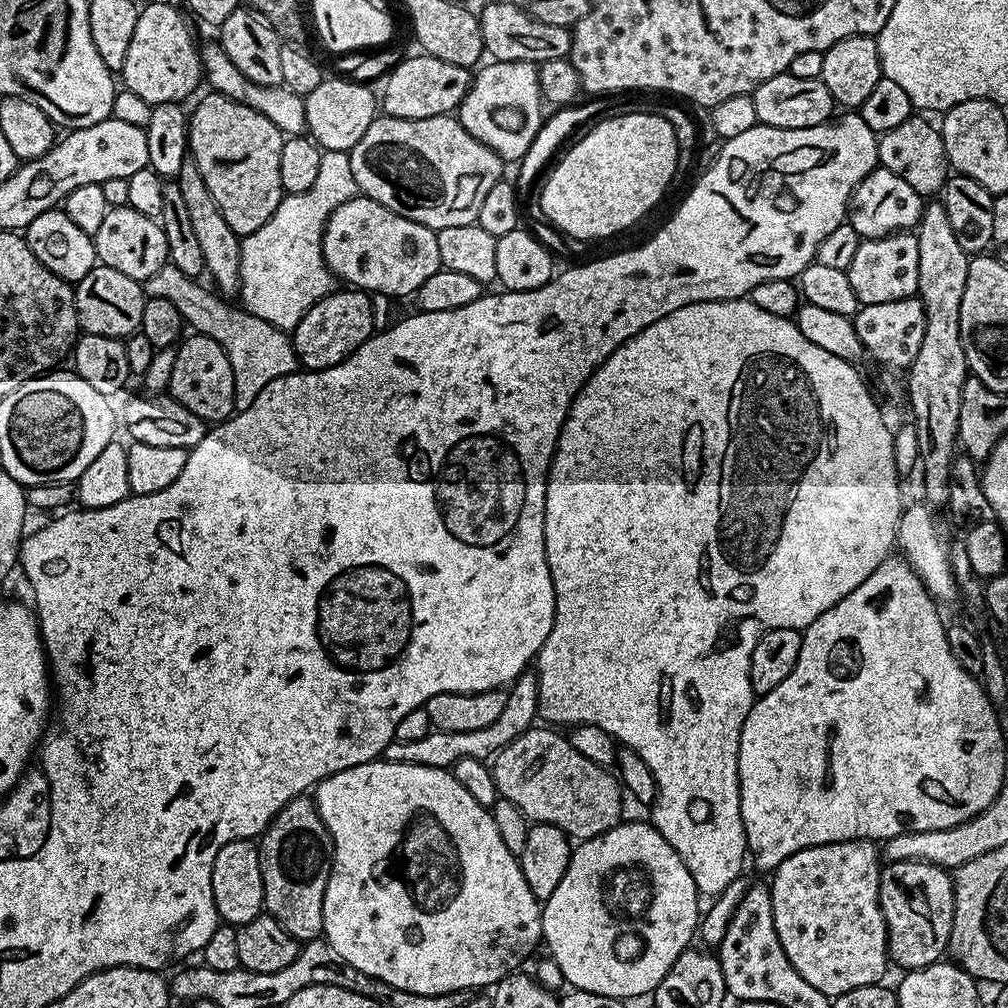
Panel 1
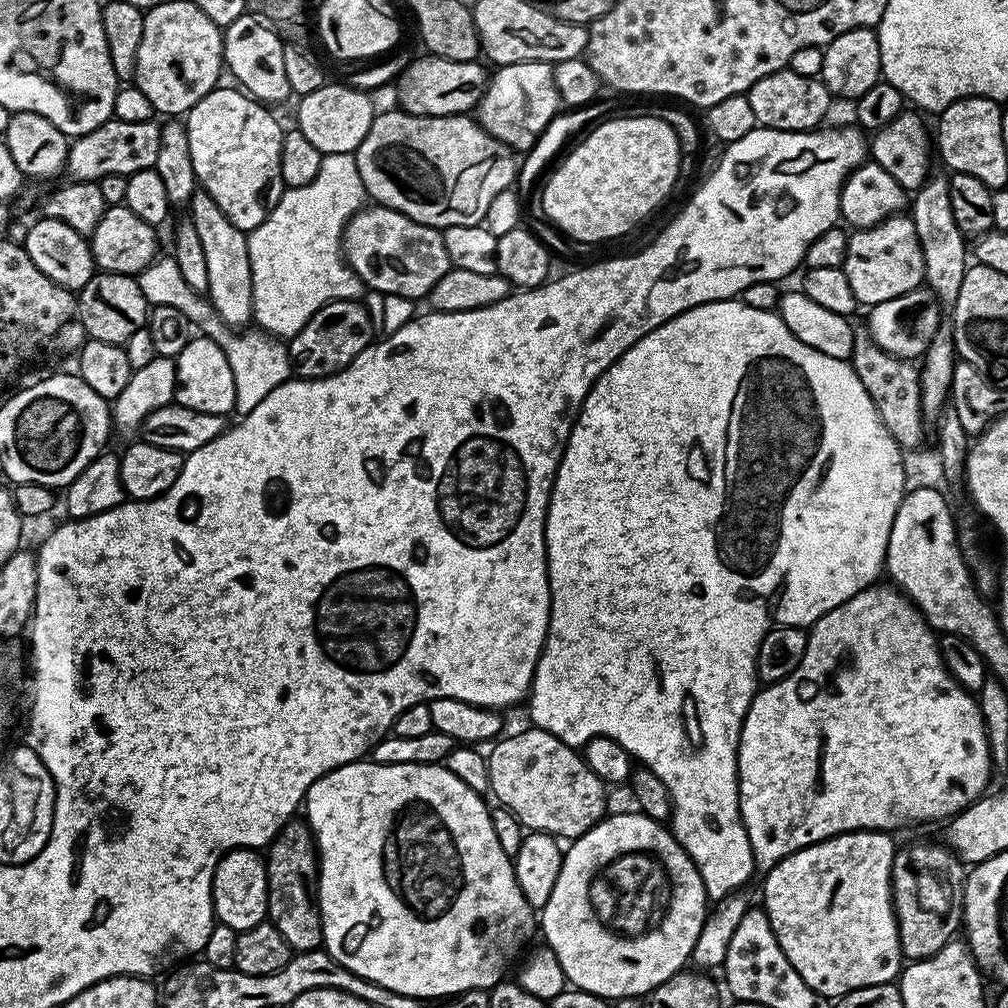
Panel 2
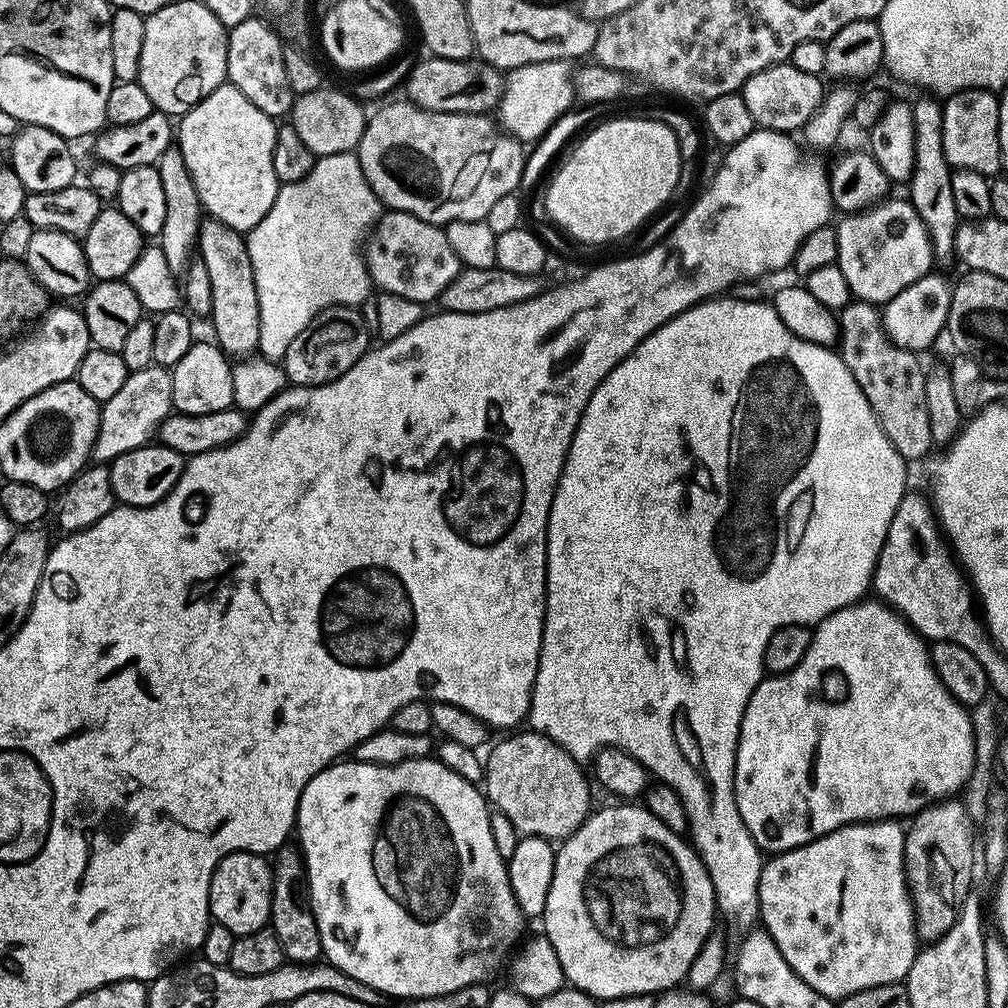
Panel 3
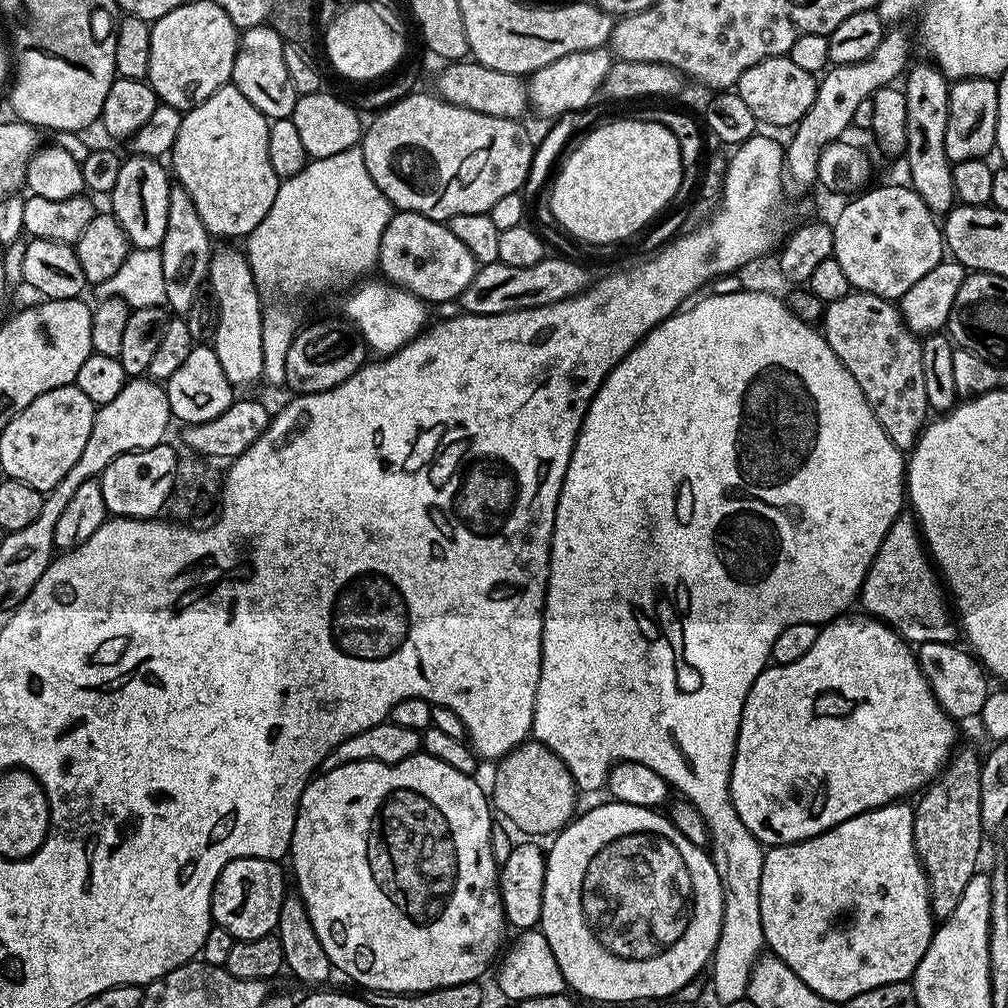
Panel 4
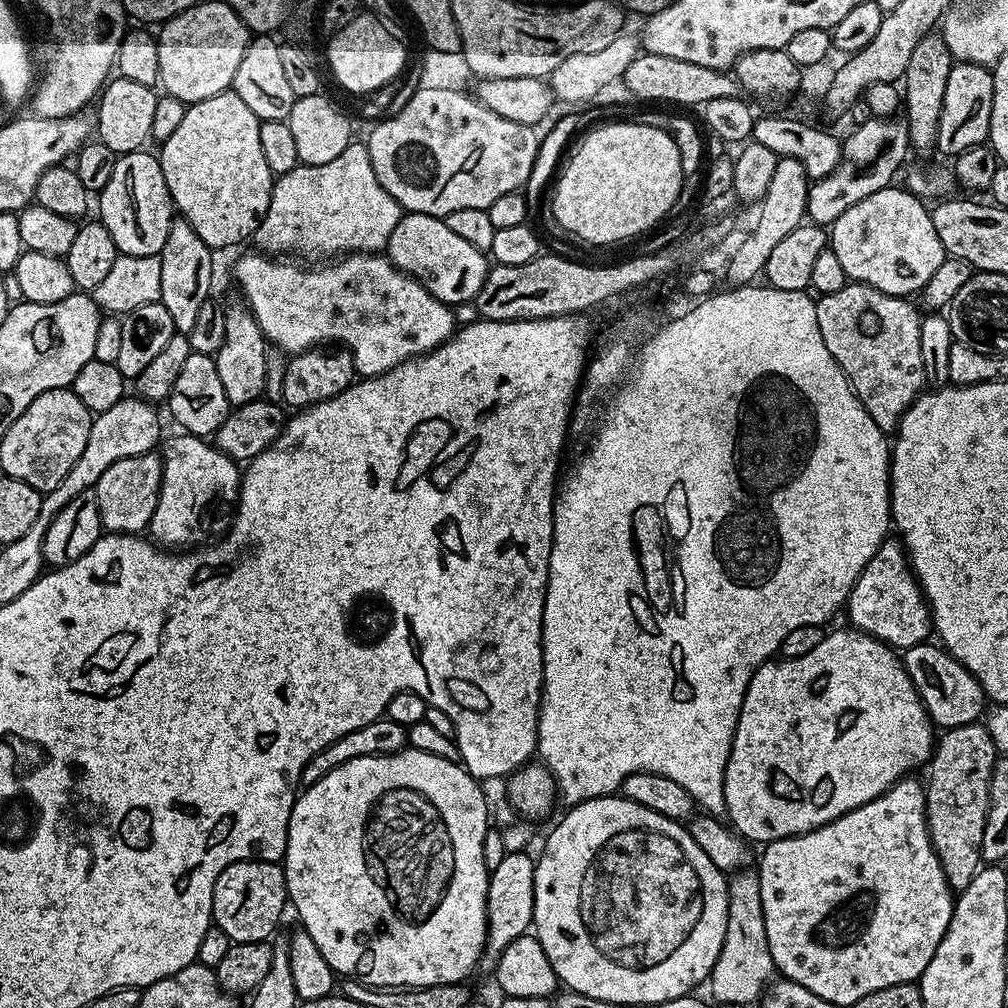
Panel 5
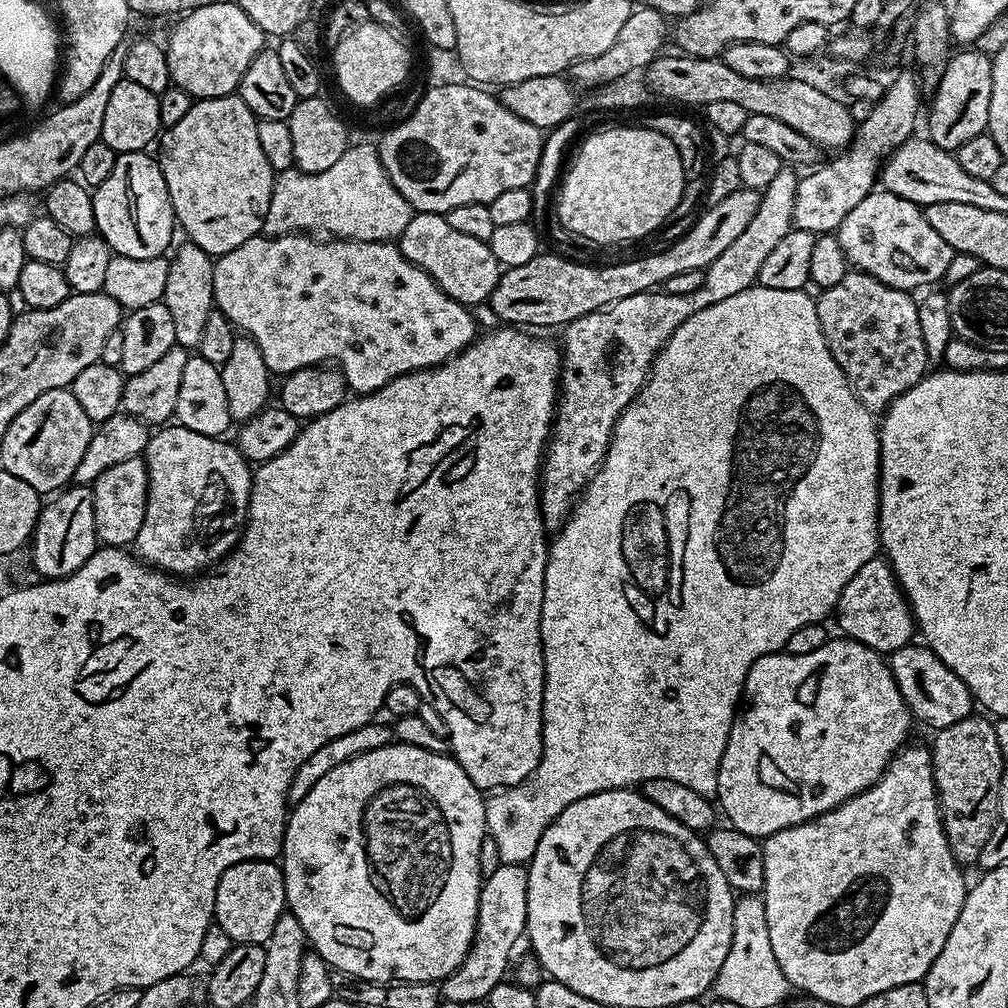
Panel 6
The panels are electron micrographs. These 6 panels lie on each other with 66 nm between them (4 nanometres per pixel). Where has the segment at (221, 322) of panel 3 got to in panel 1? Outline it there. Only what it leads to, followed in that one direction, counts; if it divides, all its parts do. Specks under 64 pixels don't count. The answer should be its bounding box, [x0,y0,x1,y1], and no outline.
[178,158,241,298]

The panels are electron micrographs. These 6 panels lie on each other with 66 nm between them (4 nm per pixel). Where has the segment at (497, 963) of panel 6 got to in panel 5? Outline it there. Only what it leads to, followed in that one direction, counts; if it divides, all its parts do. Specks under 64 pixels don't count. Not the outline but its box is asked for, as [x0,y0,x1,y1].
[483,851,536,970]

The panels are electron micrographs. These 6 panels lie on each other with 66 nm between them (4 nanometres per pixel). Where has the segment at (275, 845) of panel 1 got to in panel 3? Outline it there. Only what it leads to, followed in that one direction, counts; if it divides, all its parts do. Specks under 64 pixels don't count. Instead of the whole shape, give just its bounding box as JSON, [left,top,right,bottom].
[270,846,324,964]

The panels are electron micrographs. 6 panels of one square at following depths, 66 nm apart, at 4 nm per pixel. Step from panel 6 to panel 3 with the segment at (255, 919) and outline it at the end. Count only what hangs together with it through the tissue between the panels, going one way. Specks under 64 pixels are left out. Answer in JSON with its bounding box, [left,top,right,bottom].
[208,852,272,936]

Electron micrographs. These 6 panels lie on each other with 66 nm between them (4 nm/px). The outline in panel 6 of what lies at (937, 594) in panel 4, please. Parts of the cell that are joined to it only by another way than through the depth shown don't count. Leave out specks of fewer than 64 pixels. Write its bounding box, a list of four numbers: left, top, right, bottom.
[834,558,914,654]

